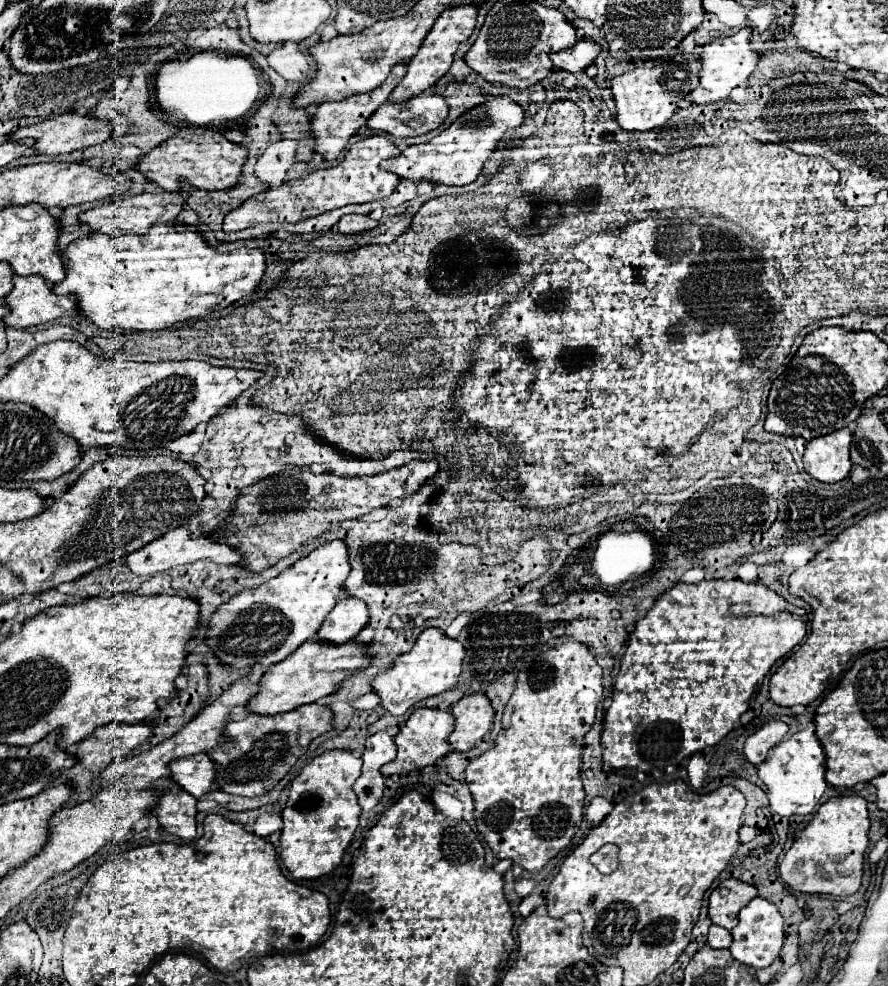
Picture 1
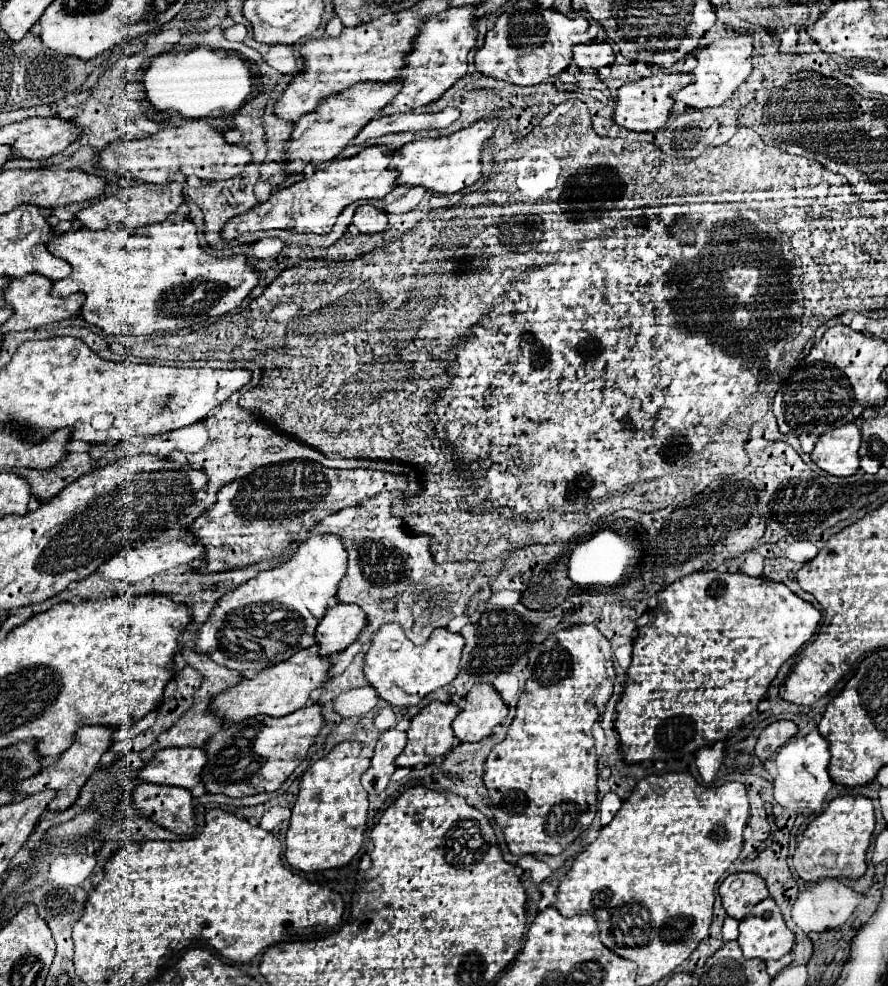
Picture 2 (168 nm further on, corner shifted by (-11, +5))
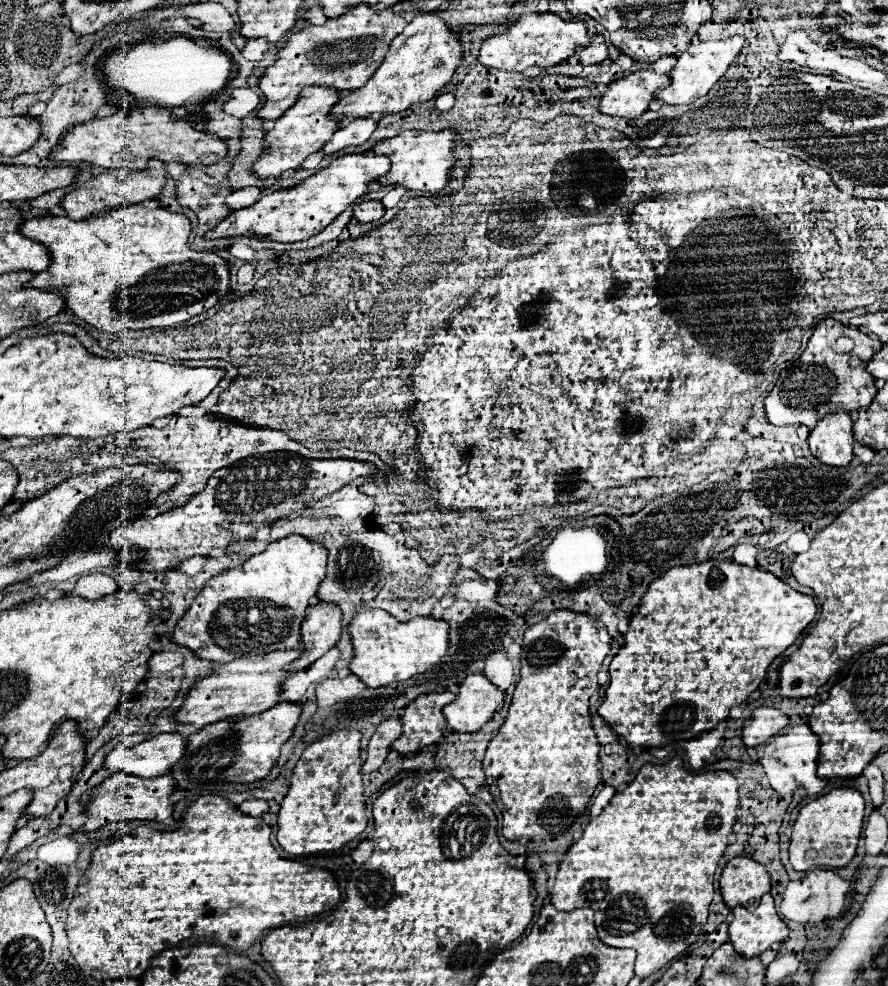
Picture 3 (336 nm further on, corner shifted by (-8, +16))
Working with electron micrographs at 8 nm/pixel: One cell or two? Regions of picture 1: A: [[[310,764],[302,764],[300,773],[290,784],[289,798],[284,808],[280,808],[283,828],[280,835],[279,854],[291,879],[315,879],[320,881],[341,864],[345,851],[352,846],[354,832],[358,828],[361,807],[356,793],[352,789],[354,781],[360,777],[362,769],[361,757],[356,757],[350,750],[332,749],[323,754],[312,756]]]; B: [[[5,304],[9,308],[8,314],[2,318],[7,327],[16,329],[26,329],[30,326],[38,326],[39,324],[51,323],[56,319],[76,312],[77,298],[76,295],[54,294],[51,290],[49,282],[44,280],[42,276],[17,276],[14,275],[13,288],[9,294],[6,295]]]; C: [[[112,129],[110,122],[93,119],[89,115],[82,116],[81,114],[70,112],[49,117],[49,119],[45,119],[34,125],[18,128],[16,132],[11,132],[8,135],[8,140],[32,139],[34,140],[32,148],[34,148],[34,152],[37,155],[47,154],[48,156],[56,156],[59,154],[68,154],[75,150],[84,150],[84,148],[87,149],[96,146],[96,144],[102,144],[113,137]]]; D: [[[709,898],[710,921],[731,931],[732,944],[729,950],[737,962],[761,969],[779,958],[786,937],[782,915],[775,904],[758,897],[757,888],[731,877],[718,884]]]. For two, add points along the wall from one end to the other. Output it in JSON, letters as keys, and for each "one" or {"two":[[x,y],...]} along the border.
{"A":"one","B":"one","C":"one","D":{"two":[[757,897],[753,897],[738,912],[737,923],[730,930]]}}

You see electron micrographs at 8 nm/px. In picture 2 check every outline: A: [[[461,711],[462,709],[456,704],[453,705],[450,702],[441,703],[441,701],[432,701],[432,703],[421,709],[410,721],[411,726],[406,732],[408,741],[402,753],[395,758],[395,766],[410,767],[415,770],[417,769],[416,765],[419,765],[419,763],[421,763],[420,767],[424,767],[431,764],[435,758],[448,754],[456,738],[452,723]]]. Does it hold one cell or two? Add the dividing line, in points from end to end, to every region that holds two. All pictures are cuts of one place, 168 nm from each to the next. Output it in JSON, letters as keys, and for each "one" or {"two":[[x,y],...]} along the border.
{"A":"one"}

